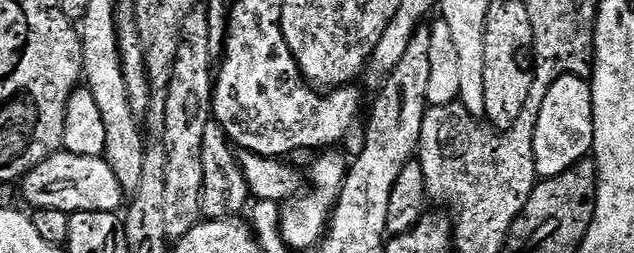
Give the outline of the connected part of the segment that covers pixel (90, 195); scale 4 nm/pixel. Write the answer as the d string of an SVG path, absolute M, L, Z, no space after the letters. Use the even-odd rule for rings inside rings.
M60 149L55 155L50 155L41 165L37 165L21 180L21 199L32 203L35 209L61 209L68 213L76 211L113 211L118 212L124 206L125 192L121 181L117 181L117 173L109 169L106 159L102 157L77 157L73 153Z

